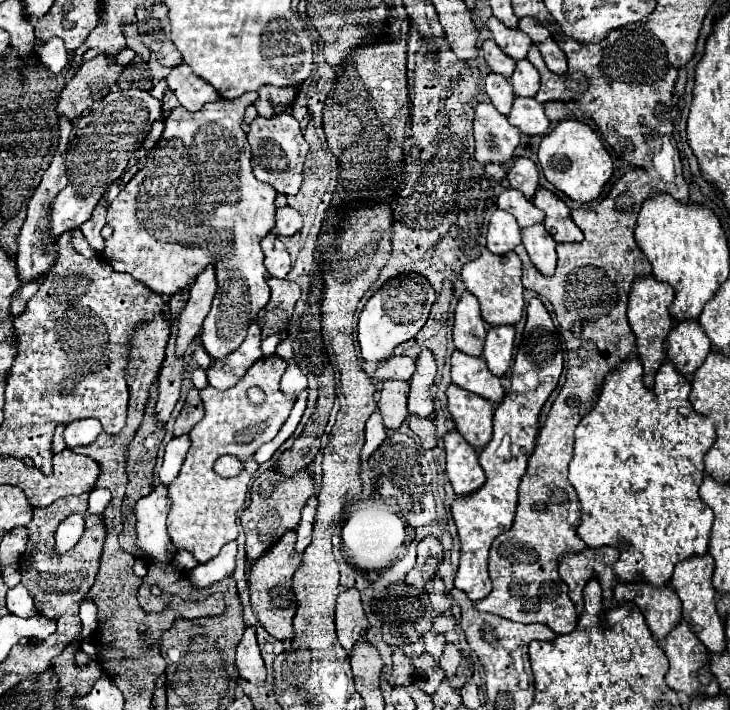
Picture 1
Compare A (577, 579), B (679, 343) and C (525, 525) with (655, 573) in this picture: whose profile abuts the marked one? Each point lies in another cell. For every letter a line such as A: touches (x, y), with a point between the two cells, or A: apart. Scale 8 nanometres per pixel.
A: touches (612, 566)
B: touches (677, 370)
C: touches (574, 441)

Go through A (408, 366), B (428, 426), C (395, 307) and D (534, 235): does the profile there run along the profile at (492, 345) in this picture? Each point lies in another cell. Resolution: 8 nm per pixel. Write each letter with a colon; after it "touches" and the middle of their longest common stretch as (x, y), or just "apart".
A: apart
B: apart
C: apart
D: apart

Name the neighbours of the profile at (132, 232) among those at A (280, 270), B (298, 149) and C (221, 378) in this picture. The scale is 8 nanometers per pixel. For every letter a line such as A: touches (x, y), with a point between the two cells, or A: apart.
A: touches (263, 253)
B: touches (252, 167)
C: touches (238, 347)

